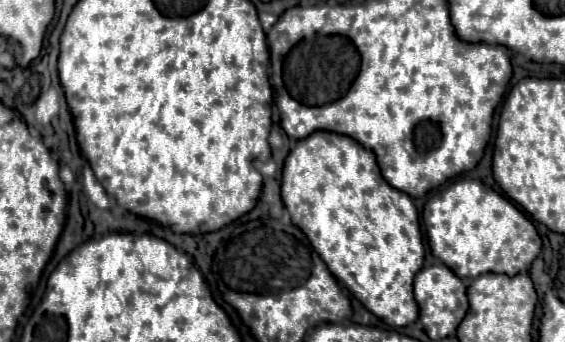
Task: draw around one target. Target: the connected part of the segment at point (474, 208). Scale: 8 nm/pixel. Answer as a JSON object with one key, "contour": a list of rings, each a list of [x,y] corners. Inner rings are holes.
{"contour":[[[463,179],[435,193],[423,207],[423,223],[431,253],[457,277],[473,279],[483,273],[517,275],[541,251],[541,237],[533,223],[503,195],[475,179]]]}

